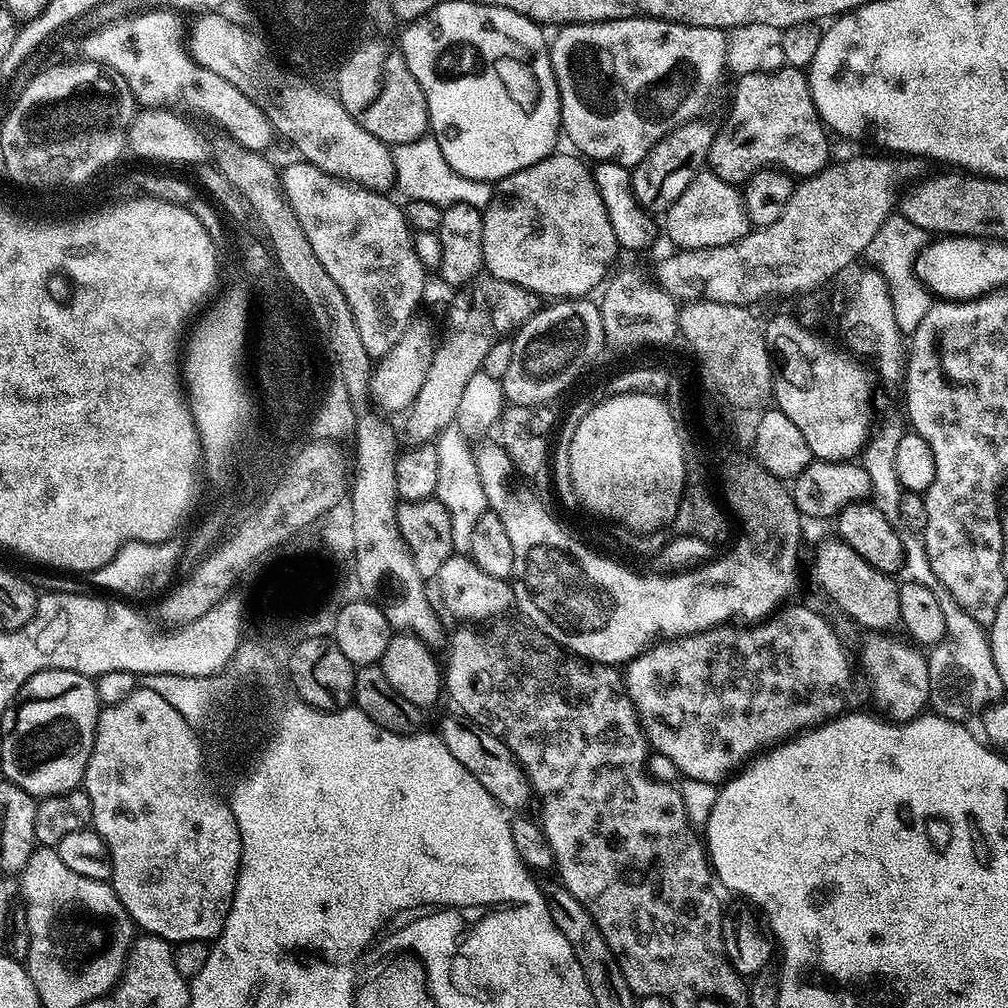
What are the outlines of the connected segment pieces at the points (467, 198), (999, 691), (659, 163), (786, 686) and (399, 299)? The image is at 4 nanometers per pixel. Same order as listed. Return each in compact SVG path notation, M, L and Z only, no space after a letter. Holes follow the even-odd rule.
M425 134L419 140L397 144L392 148L392 161L396 166L395 187L400 187L400 192L408 200L417 200L418 202L434 202L441 206L450 204L469 204L481 210L488 207L492 201L494 188L489 181L475 180L466 178L458 174L442 158L442 150L438 146L436 137L431 134Z
M948 590L937 592L935 596L946 617L946 634L931 647L926 658L930 679L929 707L948 720L964 722L973 711L978 714L999 703L1006 689L994 664L992 645L985 627L962 610Z
M705 118L687 120L670 130L648 151L646 158L631 169L632 191L637 200L653 214L667 213L668 207L694 182L694 178L707 165L710 146L716 137L717 125ZM660 212L660 213L659 213Z
M791 604L773 612L767 617L766 622L744 626L748 628L719 626L707 628L704 632L694 632L691 636L661 639L645 648L639 656L628 661L622 672L624 686L628 689L628 696L632 700L636 716L644 728L644 737L648 739L651 751L661 752L681 772L681 777L717 786L723 785L729 777L740 772L749 761L759 757L765 750L772 750L797 734L804 734L827 724L828 721L835 720L845 711L844 699L848 696L848 683L852 680L852 668L848 665L848 656L844 653L844 644L840 641L839 634L814 609L803 608L800 604Z
M307 162L299 163L290 165L286 170L283 169L282 183L284 185L284 193L287 194L288 201L291 202L298 214L298 222L302 222L302 226L306 230L306 238L310 238L310 246L314 246L314 250L318 254L318 262L322 262L322 266L326 266L326 274L330 274L330 278L334 278L334 282L338 282L342 294L346 294L346 302L354 314L354 322L358 326L358 334L362 334L362 346L366 346L366 350L374 358L384 356L396 345L398 338L402 338L402 334L407 332L409 324L413 323L414 320L412 311L419 306L420 299L424 296L424 276L426 276L426 270L416 253L414 233L408 226L408 219L404 217L404 209L399 203L396 205L388 197L388 194L385 194L383 191L364 188L360 184L339 180L336 176L330 175L324 169L313 164Z

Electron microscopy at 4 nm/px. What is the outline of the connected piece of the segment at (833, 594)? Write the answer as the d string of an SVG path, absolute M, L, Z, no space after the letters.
M824 540L816 548L816 580L824 592L853 620L864 628L876 632L892 630L900 624L897 583L889 573L872 568L862 554L853 550L845 540Z

